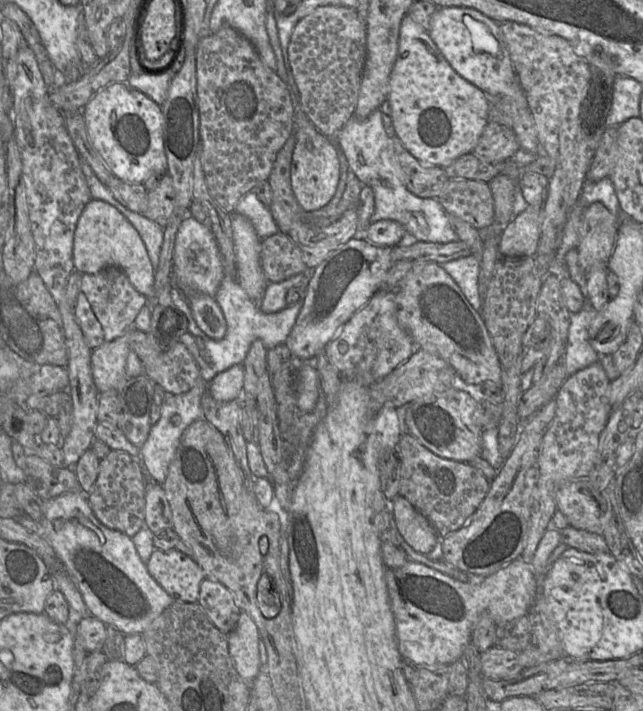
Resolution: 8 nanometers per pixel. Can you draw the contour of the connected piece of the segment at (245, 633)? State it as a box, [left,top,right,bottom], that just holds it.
[229,612,261,683]

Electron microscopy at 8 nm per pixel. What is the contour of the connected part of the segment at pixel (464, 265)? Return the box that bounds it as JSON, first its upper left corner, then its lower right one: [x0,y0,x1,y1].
[441,255,482,312]

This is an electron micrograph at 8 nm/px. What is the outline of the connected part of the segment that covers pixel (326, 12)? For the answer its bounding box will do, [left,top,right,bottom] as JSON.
[288,5,366,140]

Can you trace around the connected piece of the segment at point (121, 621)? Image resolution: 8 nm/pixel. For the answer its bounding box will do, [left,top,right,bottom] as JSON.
[38,491,175,635]

